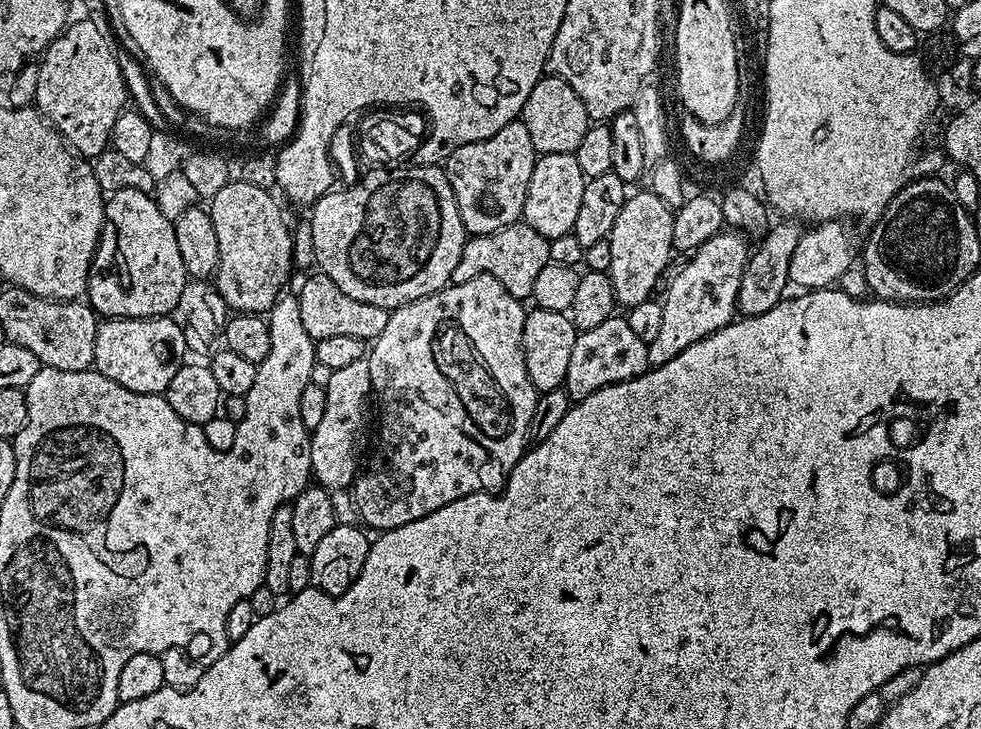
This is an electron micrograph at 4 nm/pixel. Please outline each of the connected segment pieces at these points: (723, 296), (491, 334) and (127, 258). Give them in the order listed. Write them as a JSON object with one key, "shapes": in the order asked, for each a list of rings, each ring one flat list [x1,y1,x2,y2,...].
{"shapes":[[[722,230,687,257,688,265,669,282,668,293,662,296,662,327,654,342,647,344,649,365,670,362,686,346,694,346,694,342,733,323,738,312,738,286,750,255,750,247,743,238,739,231]],[[482,274,478,278,470,278,470,282,449,283,448,287,441,288,426,298,391,309,382,334,378,334,378,338,371,341,366,352,374,404,380,407,380,441,377,442,376,453,372,456,372,472,361,471,350,489,356,503,356,515,369,529,398,530,407,524,414,524,418,518,432,516,434,510,447,508,450,502,469,499,475,492,496,494,509,483,512,472,525,455,524,439,529,439,529,428,538,399,536,387,530,382,530,374,526,374,526,358,522,346,526,315,524,307,518,297,510,294,510,290,506,290,506,286,498,282,498,278]],[[118,190,107,197,104,206,104,225,100,231,100,243,96,245,96,253,92,259,92,268,88,271,88,290,86,293,87,303,92,305,92,311,104,318,123,318,125,320,150,320,154,316,171,317,179,309,180,299,185,288,189,287,190,277,186,266,182,262,182,253,178,250,178,238,176,226,173,221,158,210,155,199,149,193,142,190]]]}

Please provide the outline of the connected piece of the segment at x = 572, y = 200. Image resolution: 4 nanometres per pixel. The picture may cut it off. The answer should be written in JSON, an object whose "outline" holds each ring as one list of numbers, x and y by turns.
{"outline":[[573,153,540,156,534,166,534,174,530,174,522,213,523,223,538,230,538,234,542,234,548,240,570,232,574,226,574,218,578,218,578,205,582,203,585,183,586,178]]}

